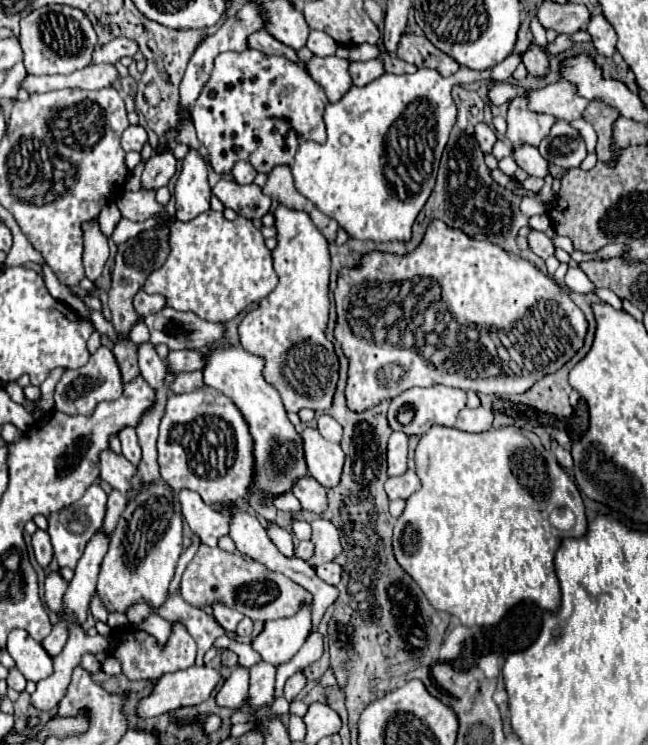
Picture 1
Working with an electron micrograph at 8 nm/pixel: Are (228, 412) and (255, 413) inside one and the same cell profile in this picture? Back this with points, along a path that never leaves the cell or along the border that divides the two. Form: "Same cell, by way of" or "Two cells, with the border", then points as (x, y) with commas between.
Two cells, with the border (205, 384), (229, 397), (238, 406), (238, 409), (241, 409), (248, 422), (250, 433), (253, 434), (254, 441), (256, 442), (254, 453)

